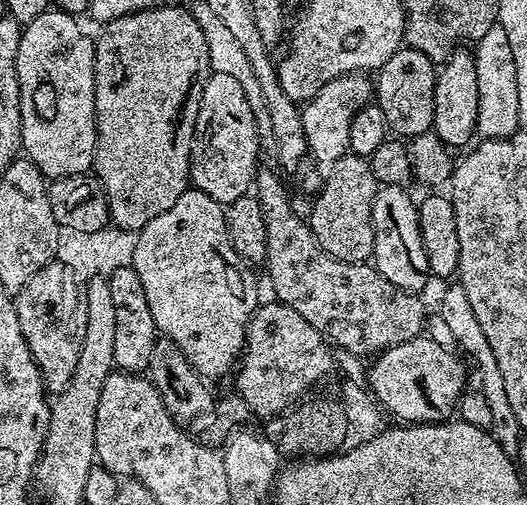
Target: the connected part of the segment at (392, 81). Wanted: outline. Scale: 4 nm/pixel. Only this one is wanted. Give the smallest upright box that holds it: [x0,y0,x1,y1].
[376,47,436,139]

